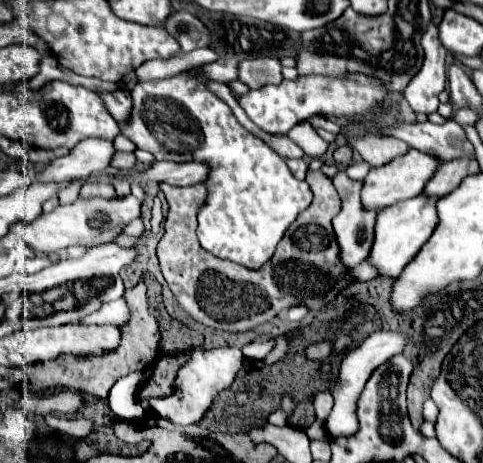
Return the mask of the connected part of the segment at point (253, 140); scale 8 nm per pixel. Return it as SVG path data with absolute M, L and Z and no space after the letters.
M187 71L167 77L167 79L151 79L137 81L131 89L133 107L129 121L119 123L121 135L131 139L139 149L149 151L155 161L207 161L211 163L211 175L205 181L209 195L203 211L199 211L199 227L197 239L201 247L213 253L219 259L235 261L243 267L259 267L263 265L275 251L277 243L283 239L287 227L297 219L301 211L309 205L309 185L299 181L287 171L285 161L259 137L249 133L239 125L233 111L225 101L221 101L209 87L209 79L203 75L189 75Z

